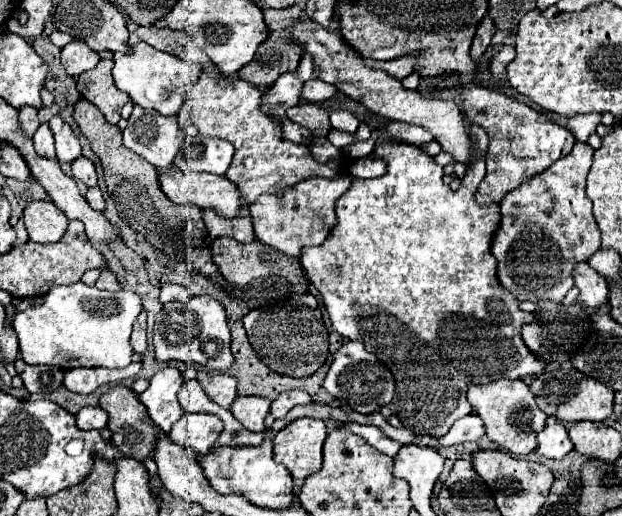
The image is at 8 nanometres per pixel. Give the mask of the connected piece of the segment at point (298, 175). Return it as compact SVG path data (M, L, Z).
M211 72L201 74L179 112L181 128L185 128L189 122L195 124L203 136L217 136L229 140L235 146L235 160L227 170L227 178L241 190L243 200L249 204L255 202L261 194L281 196L285 188L295 186L307 178L339 178L339 172L345 172L343 158L321 164L313 158L309 146L285 140L281 126L269 118L263 118L259 106L259 88L243 80L233 80L231 86L219 88L213 84Z

